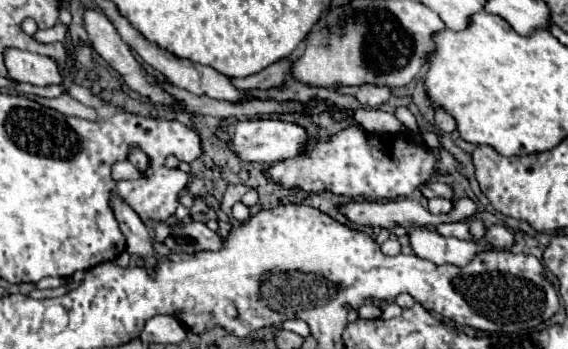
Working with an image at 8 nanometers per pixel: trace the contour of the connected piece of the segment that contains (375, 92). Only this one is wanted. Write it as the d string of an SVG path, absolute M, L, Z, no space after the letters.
M361 85L361 87L341 87L337 89L339 93L347 93L347 95L355 95L359 99L361 105L365 107L379 107L383 103L389 101L391 91L385 87L373 87L373 85Z

